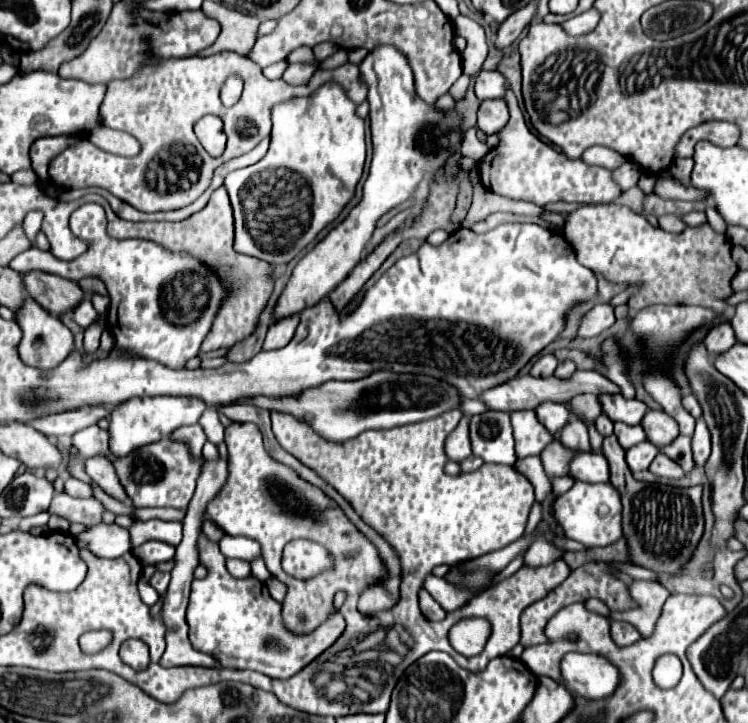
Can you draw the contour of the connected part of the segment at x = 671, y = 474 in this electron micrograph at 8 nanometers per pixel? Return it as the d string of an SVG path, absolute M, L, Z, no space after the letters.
M658 453L654 457L654 461L650 465L650 473L660 475L660 477L668 477L668 479L682 479L686 475L684 469L676 461L668 459L664 453Z

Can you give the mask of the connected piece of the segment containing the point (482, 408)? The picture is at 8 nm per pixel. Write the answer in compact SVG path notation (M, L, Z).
M464 398L461 402L463 414L474 416L488 411L488 408L480 400Z

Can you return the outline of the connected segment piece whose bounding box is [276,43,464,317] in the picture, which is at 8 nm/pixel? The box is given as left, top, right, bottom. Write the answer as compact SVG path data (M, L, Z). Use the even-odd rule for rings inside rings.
M386 43L378 45L360 63L360 73L370 87L368 101L374 145L372 165L362 189L362 199L338 227L334 227L310 253L298 261L284 293L278 299L276 317L300 313L334 291L334 287L342 283L360 263L364 245L372 237L378 219L400 203L410 201L426 173L440 173L446 167L446 161L454 155L454 147L462 141L462 115L456 113L456 109L438 111L434 105L424 103L424 99L416 95L412 67L408 57L398 47Z

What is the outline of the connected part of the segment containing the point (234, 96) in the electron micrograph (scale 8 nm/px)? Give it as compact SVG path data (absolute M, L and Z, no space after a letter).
M230 75L224 85L222 85L222 91L220 91L220 97L222 97L222 103L226 107L234 105L238 99L240 99L240 93L244 89L244 81L240 79L240 75Z

